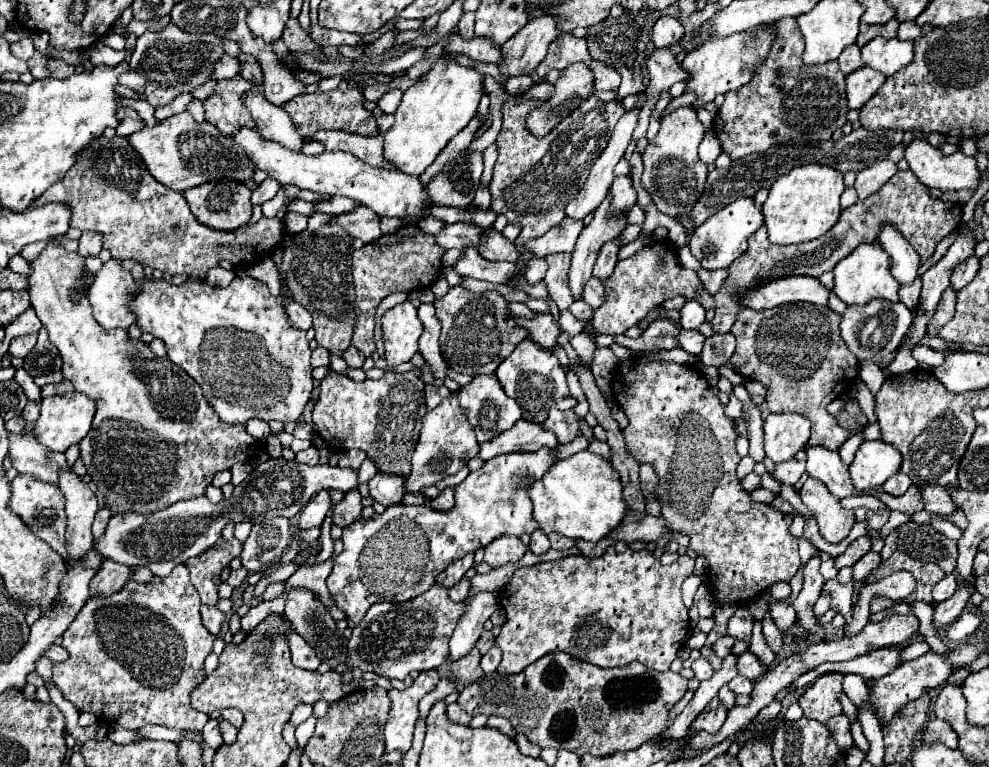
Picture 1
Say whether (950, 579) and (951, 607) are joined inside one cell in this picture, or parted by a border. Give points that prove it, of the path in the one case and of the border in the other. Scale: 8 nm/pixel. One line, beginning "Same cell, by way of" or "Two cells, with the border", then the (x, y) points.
Two cells, with the border (934, 604), (951, 598), (961, 580)

